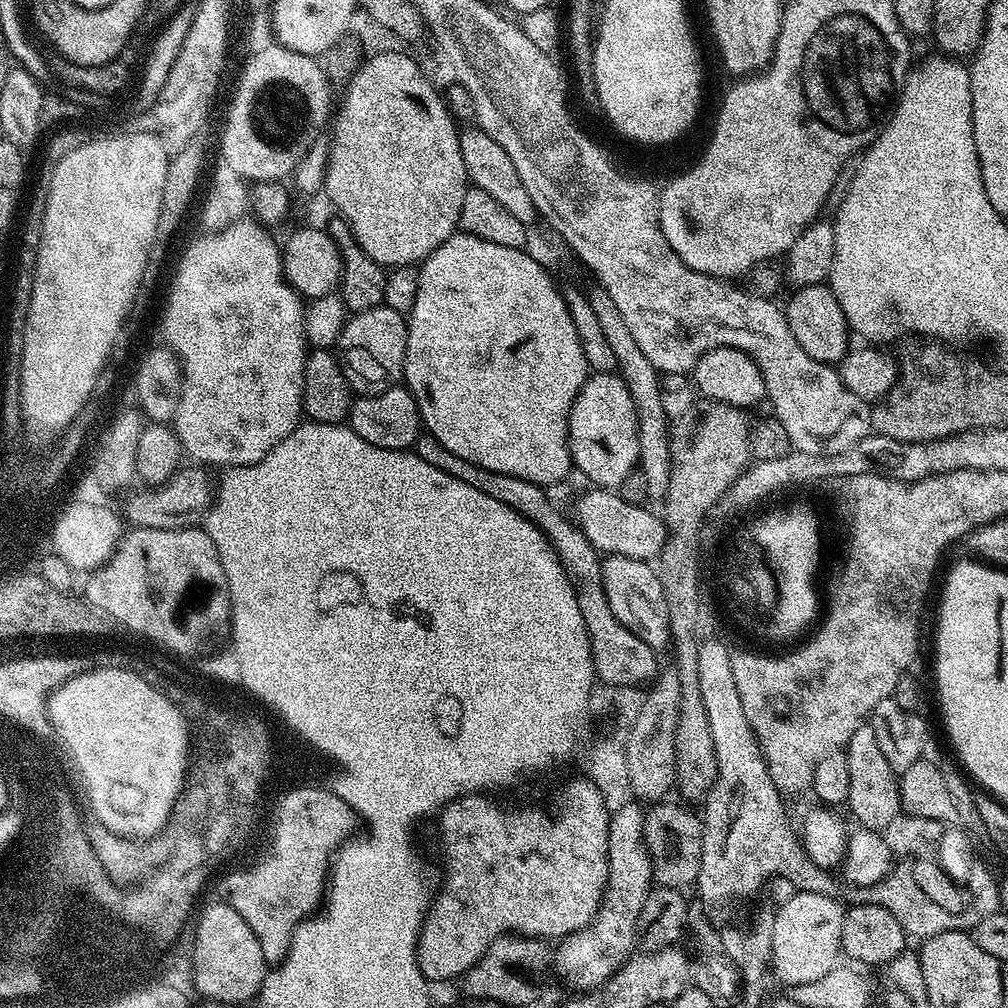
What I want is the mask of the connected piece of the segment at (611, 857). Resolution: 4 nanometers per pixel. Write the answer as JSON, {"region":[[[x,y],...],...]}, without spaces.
{"region":[[[631,802],[611,813],[608,821],[608,885],[595,918],[582,930],[571,932],[555,945],[550,964],[562,983],[576,994],[605,984],[634,952],[638,914],[654,887],[652,858],[644,844],[646,812]]]}

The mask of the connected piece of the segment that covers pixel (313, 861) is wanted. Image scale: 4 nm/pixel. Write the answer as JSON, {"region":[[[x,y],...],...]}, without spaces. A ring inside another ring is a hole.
{"region":[[[313,786],[309,791],[285,796],[276,821],[271,857],[265,863],[248,866],[245,872],[230,873],[224,880],[223,896],[226,903],[242,914],[246,926],[254,930],[264,959],[272,966],[288,953],[297,924],[321,907],[334,853],[357,831],[356,824],[358,828],[355,810],[328,786]]]}

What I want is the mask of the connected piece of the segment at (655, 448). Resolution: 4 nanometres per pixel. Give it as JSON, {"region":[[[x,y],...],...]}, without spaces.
{"region":[[[594,284],[591,289],[587,289],[586,295],[593,313],[598,317],[598,324],[602,327],[602,334],[608,339],[610,347],[613,349],[617,371],[630,391],[630,398],[634,404],[636,429],[638,430],[639,458],[638,471],[643,474],[646,485],[648,500],[654,502],[663,501],[666,490],[669,489],[670,476],[670,418],[666,416],[666,406],[664,404],[664,388],[662,378],[656,367],[646,358],[642,350],[638,347],[638,342],[634,341],[634,336],[630,333],[626,320],[619,313],[618,306],[614,303],[614,298],[606,293],[604,287]]]}

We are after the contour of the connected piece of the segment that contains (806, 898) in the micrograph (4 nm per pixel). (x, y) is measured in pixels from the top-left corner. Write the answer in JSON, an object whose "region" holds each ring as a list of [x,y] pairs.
{"region":[[[793,891],[792,897],[784,905],[775,909],[773,960],[772,970],[775,979],[781,984],[788,984],[789,989],[798,987],[800,984],[815,982],[823,975],[829,974],[837,967],[841,959],[842,926],[845,915],[845,905],[840,905],[834,897],[824,892],[798,892]]]}

